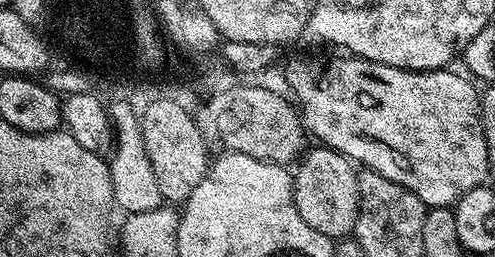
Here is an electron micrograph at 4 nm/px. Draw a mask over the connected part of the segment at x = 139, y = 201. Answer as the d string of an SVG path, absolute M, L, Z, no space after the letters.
M122 102L109 106L109 118L113 128L114 142L110 153L110 178L113 183L113 195L117 208L124 209L125 214L152 211L161 208L164 198L156 181L151 160L144 148L141 118L137 110Z

